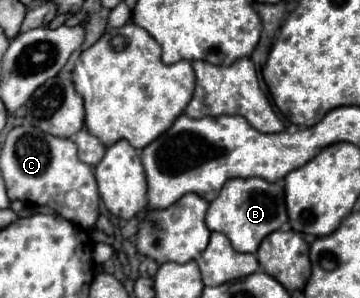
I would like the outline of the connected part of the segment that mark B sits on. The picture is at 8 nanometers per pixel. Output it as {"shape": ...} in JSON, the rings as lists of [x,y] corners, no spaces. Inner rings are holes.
{"shape":[[[229,179],[219,195],[209,203],[205,225],[209,231],[219,231],[229,237],[239,253],[255,253],[261,241],[287,223],[285,181],[269,183],[265,179]]]}

